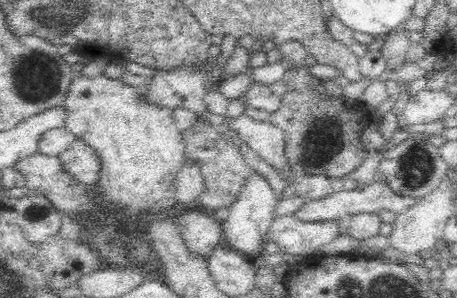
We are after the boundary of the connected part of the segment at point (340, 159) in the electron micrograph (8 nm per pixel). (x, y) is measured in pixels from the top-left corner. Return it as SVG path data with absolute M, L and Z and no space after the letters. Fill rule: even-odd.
M318 77L309 82L307 90L286 90L280 98L280 105L269 115L271 124L283 129L284 155L295 176L306 174L327 175L329 178L343 178L354 171L368 154L360 136L368 125L367 110L365 122L355 122L353 110L359 101L344 96L327 94L325 85ZM353 116L353 120L351 120Z

